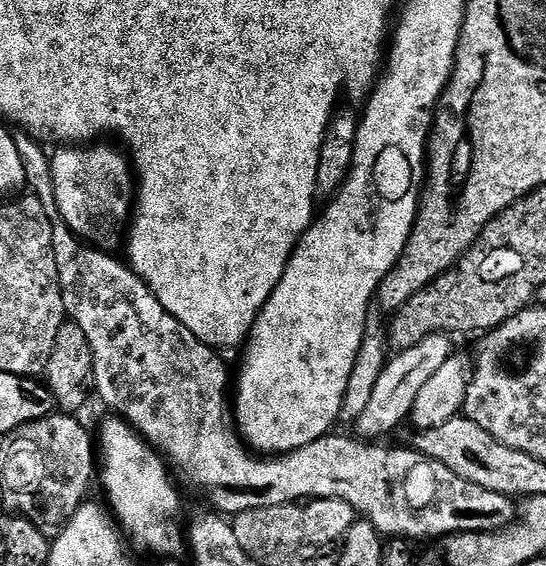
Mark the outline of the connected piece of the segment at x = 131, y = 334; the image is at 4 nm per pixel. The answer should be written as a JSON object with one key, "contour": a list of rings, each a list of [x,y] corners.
{"contour":[[[27,140],[17,141],[18,156],[22,160],[22,172],[24,173],[24,181],[31,197],[37,198],[42,203],[42,209],[46,212],[46,217],[50,220],[50,228],[54,236],[54,260],[58,264],[58,280],[60,281],[60,292],[64,301],[65,315],[71,321],[78,324],[78,328],[82,328],[82,332],[86,332],[86,340],[90,340],[90,352],[94,356],[94,387],[95,397],[101,398],[106,405],[109,406],[113,415],[119,416],[156,451],[157,454],[166,459],[167,465],[171,467],[177,475],[181,474],[190,485],[196,490],[201,490],[210,501],[213,502],[215,509],[224,516],[235,516],[253,510],[254,508],[274,508],[282,504],[290,504],[291,502],[303,503],[305,500],[314,498],[341,498],[351,504],[356,509],[357,515],[363,516],[367,521],[372,523],[375,530],[382,536],[388,538],[406,538],[409,540],[417,540],[416,538],[436,538],[439,534],[443,536],[451,536],[466,530],[474,530],[477,532],[487,532],[490,530],[501,530],[503,526],[507,526],[513,521],[518,514],[518,506],[511,498],[507,498],[505,494],[498,492],[490,492],[486,488],[478,488],[478,484],[470,484],[470,480],[462,480],[462,476],[458,476],[454,472],[450,472],[450,468],[446,468],[446,464],[441,462],[433,462],[426,460],[424,455],[415,448],[409,450],[387,450],[386,447],[380,446],[384,444],[365,444],[363,441],[352,438],[332,438],[333,436],[325,436],[314,440],[314,444],[306,444],[297,450],[291,450],[288,454],[277,454],[275,456],[257,456],[250,452],[243,438],[240,437],[235,425],[234,414],[230,409],[230,374],[228,378],[228,366],[219,358],[217,351],[213,347],[208,346],[204,342],[194,336],[194,332],[190,332],[190,328],[186,328],[174,316],[170,316],[170,312],[166,312],[166,308],[162,308],[162,304],[158,304],[158,300],[154,296],[154,292],[150,292],[150,288],[137,274],[133,273],[130,266],[123,261],[120,262],[111,253],[97,250],[91,244],[85,244],[81,239],[76,237],[76,233],[67,226],[66,220],[62,218],[58,205],[55,203],[54,184],[51,180],[51,157],[49,151],[44,151],[39,141]]]}

